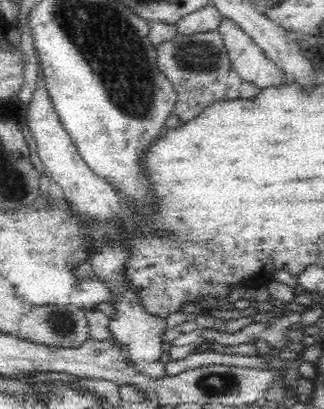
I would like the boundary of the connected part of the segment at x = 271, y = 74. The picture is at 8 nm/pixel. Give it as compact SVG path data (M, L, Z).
M224 19L218 31L225 42L233 69L240 78L256 85L260 90L288 84L282 70L266 58L250 35L230 19Z

